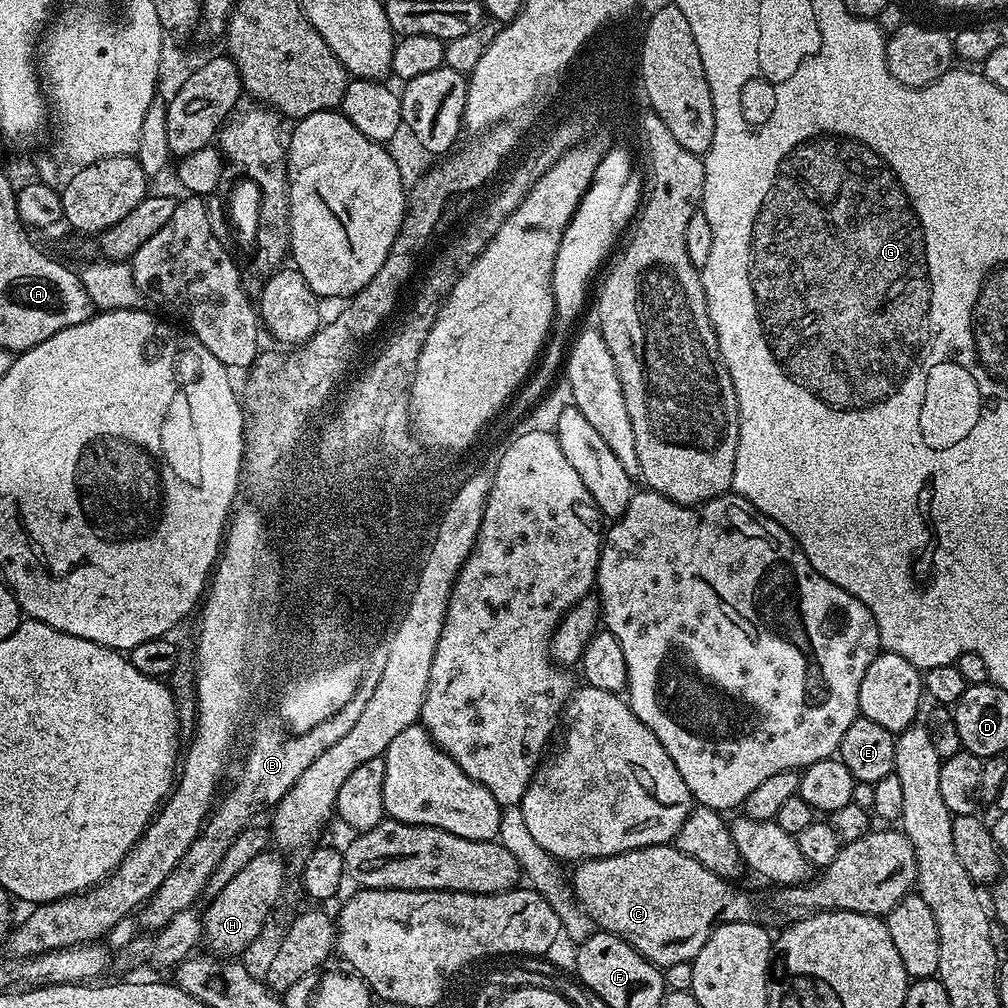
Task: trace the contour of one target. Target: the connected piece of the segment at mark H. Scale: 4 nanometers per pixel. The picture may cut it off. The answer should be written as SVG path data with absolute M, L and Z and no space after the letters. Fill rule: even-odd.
M265 850L251 859L249 863L225 887L217 897L207 905L208 912L203 913L204 918L204 939L205 945L209 944L213 953L224 958L236 958L244 952L260 936L260 931L264 928L264 923L268 920L268 915L272 912L272 907L280 900L280 895L284 892L284 860L279 856L279 851Z

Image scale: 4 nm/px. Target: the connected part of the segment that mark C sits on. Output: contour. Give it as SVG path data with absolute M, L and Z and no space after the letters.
M895 827L885 828L888 828L885 832L869 830L862 838L844 844L838 850L838 858L834 858L828 868L799 886L784 886L773 891L776 893L769 898L768 904L748 892L735 892L725 877L706 870L702 862L694 862L694 858L672 844L655 844L606 858L579 861L575 865L576 873L570 876L570 884L576 902L597 929L620 936L652 964L668 970L671 964L687 965L695 960L698 950L706 946L710 934L714 934L718 926L735 920L765 926L787 926L815 912L857 912L867 916L887 917L888 912L894 910L894 906L898 906L898 902L902 902L902 898L915 889L916 859L910 838L906 838L903 831Z

